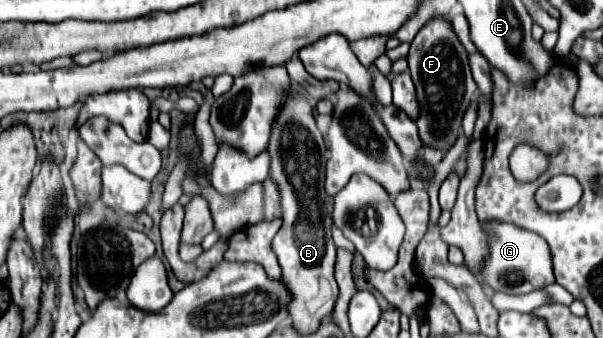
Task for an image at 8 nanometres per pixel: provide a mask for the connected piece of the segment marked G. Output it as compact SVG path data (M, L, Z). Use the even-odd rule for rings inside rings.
M495 219L495 221L487 221L485 235L487 235L489 255L487 255L483 269L479 273L479 281L491 293L501 291L507 295L523 295L523 293L547 287L555 281L549 245L537 233L531 233L527 229L513 225L513 223Z

